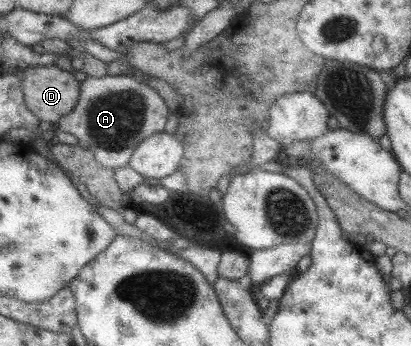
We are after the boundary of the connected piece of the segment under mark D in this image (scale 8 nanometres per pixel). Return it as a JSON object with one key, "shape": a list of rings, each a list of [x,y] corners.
{"shape":[[[57,65],[27,67],[19,77],[26,107],[40,122],[56,123],[78,102],[80,82]]]}

